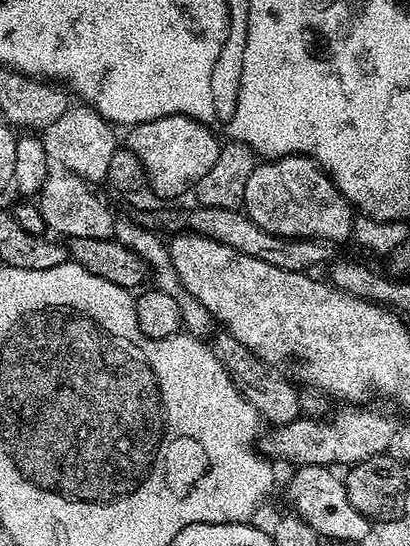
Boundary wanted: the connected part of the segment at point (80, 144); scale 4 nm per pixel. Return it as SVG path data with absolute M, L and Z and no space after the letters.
M89 105L71 106L59 120L43 128L42 143L49 160L73 173L82 176L87 182L103 182L106 178L112 155L118 146L113 124L107 122L97 110Z

